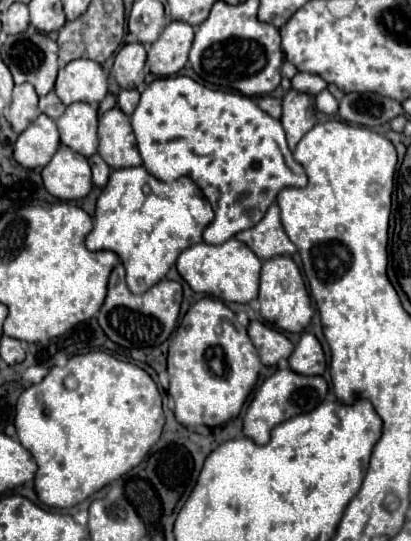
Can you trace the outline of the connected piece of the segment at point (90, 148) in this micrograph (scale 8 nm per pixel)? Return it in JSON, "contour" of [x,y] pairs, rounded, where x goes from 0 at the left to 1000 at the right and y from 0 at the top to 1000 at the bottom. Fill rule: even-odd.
{"contour":[[[180,189],[136,222],[146,262],[200,288],[234,285],[238,274],[238,211],[209,189]]]}

